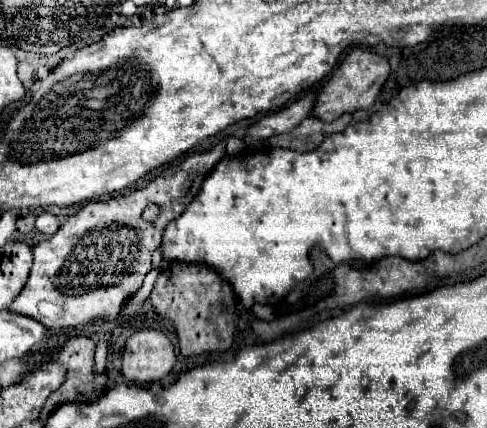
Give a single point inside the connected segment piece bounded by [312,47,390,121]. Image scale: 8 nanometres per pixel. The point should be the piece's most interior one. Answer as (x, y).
(355, 84)

